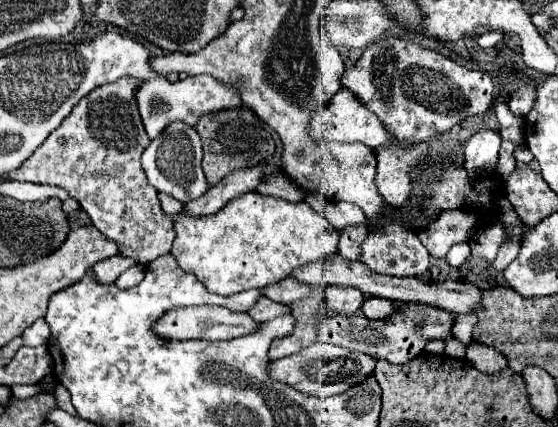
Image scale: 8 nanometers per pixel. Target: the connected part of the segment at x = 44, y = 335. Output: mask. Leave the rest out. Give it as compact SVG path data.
M38 319L22 333L22 343L28 347L38 347L38 345L46 345L48 337L50 337L50 329L44 327L44 319Z

